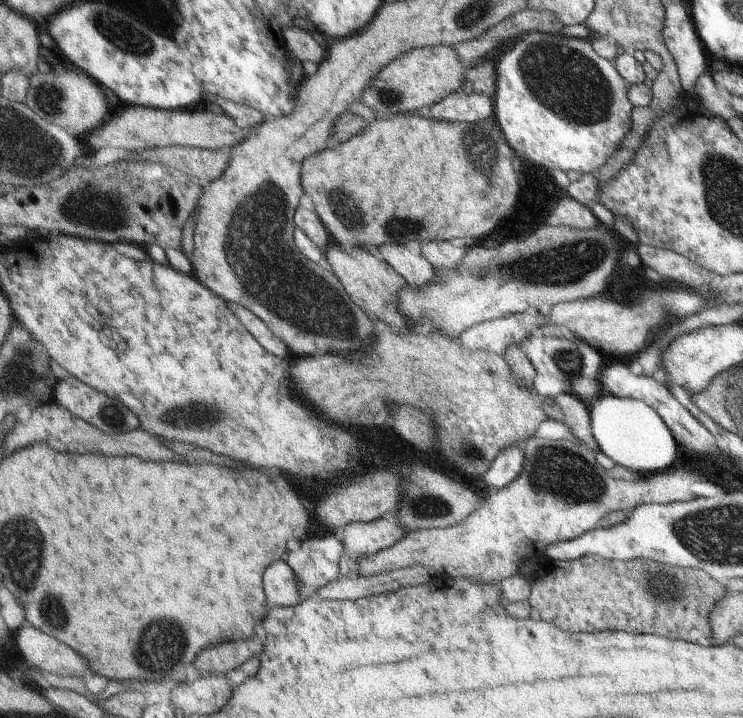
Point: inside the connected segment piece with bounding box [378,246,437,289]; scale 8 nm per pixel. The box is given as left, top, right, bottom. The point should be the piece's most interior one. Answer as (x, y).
(418, 272)

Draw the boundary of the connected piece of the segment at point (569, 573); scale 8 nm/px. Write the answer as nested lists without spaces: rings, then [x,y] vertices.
[[[588,553],[569,561],[553,561],[541,556],[536,570],[528,578],[531,584],[528,601],[534,615],[558,628],[572,632],[617,630],[637,635],[662,635],[669,639],[682,639],[699,644],[713,642],[711,614],[715,612],[720,597],[726,594],[722,582],[700,569],[678,569],[665,565],[664,562],[644,558],[613,561],[596,553]]]

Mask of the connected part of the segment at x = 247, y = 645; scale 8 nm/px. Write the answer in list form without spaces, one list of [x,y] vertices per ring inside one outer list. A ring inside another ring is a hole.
[[[255,638],[234,639],[214,644],[204,648],[196,662],[195,668],[202,674],[226,674],[229,670],[236,670],[251,656],[258,656],[263,650],[264,643]]]

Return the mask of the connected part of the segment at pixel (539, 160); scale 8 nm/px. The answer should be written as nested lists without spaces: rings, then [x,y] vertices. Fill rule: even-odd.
[[[524,33],[518,37],[518,42],[500,58],[498,68],[495,70],[495,76],[497,92],[493,106],[493,121],[499,124],[507,143],[513,148],[514,152],[522,152],[525,160],[530,160],[530,162],[543,166],[549,171],[560,169],[564,172],[574,170],[579,173],[594,173],[608,162],[608,159],[620,148],[620,145],[631,131],[634,106],[628,98],[628,82],[619,73],[619,69],[613,61],[598,56],[591,45],[590,39],[585,40],[550,33]]]

